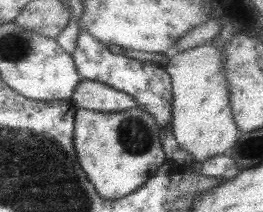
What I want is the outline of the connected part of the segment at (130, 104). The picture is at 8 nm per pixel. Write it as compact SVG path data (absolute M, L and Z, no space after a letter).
M89 79L81 80L72 100L78 108L97 112L124 112L139 106L138 101L135 97L131 97L131 94Z

